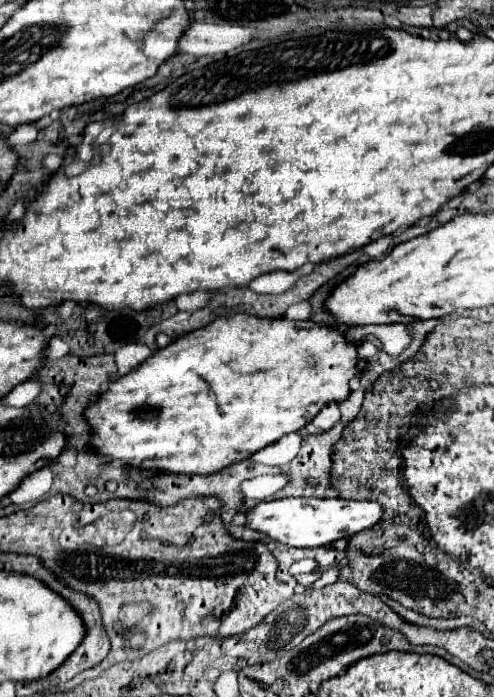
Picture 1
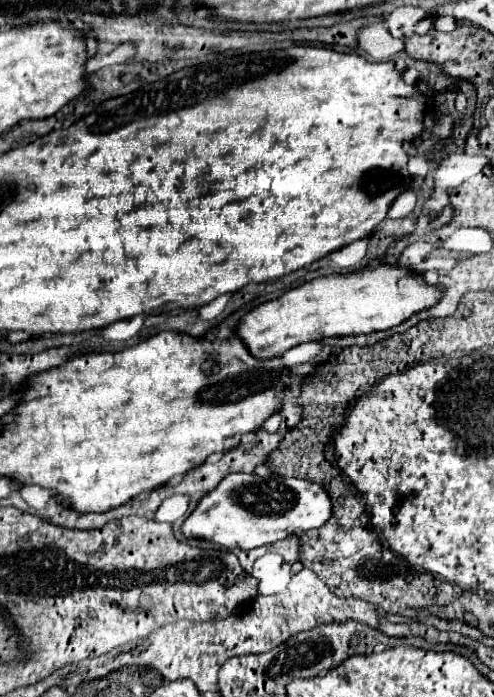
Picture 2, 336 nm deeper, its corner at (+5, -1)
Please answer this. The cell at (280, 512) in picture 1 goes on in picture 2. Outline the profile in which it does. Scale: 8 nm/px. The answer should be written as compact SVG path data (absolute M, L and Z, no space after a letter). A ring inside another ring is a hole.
M230 473L198 501L196 509L182 523L182 535L208 539L228 549L254 549L286 539L286 535L320 529L330 515L332 503L328 493L312 481L280 475L264 479L248 473Z

